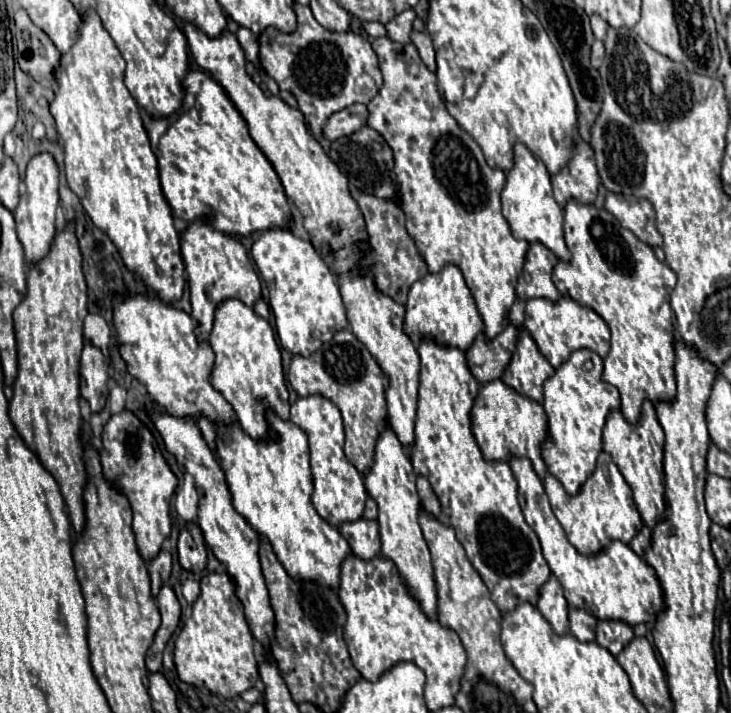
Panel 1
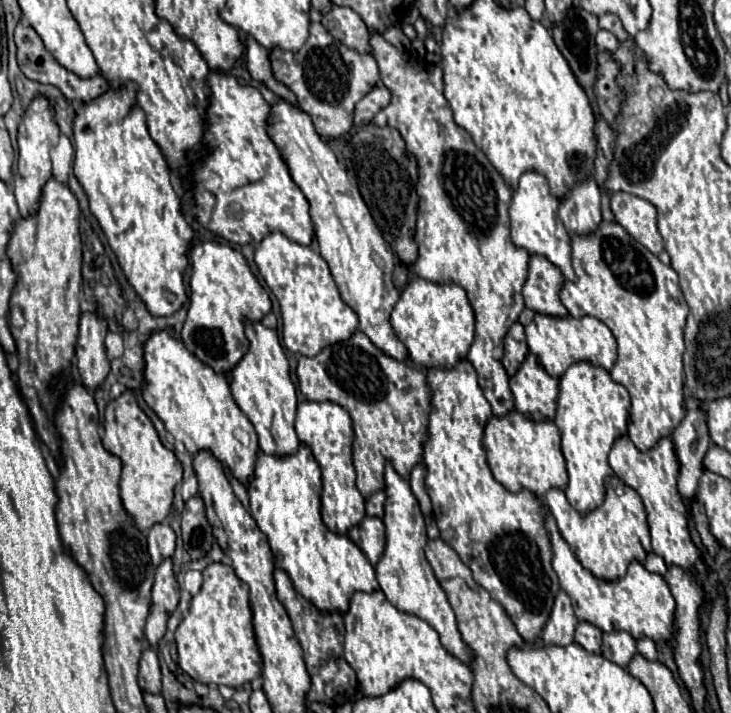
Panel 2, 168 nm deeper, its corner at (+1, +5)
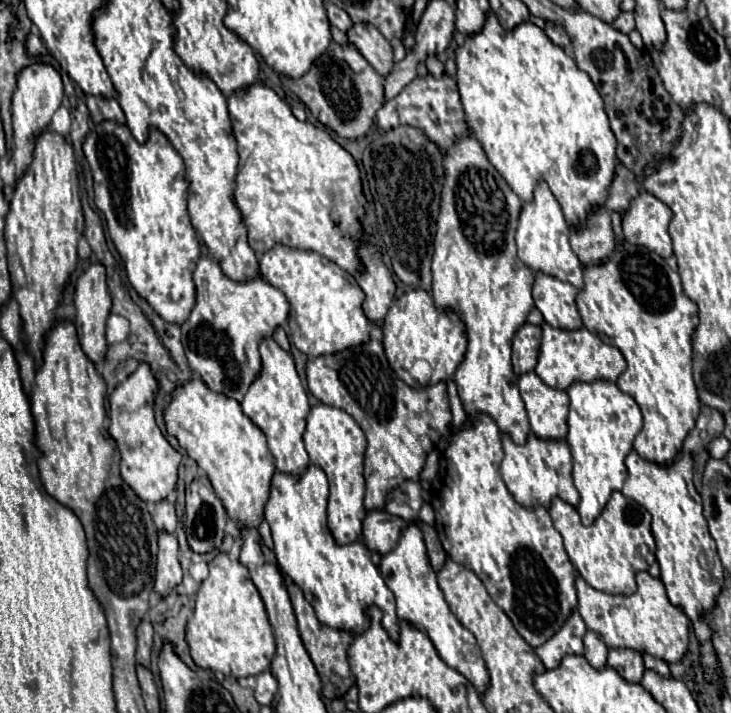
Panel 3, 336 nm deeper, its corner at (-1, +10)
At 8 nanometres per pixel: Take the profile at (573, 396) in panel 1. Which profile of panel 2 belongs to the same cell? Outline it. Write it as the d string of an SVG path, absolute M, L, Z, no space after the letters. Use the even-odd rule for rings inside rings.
M575 363L559 379L557 403L555 425L561 431L563 455L569 473L565 495L581 515L587 515L605 499L605 479L613 475L607 457L613 443L627 433L631 399L627 389L623 385L617 385L605 369L593 367L589 363Z

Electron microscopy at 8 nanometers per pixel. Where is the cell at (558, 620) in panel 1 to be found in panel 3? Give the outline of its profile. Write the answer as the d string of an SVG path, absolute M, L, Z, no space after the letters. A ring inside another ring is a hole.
M577 610L571 612L569 620L539 648L535 648L537 656L545 664L545 668L555 668L565 654L583 654L583 634L587 626Z

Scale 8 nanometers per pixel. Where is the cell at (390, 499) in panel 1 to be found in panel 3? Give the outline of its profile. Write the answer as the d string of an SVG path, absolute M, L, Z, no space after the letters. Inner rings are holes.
M413 520L409 522L399 536L399 544L381 558L379 564L379 572L385 580L385 584L391 588L391 592L395 594L397 600L397 616L401 620L411 622L417 628L423 628L431 642L435 644L439 656L455 670L459 670L481 694L487 688L489 682L489 674L485 668L485 662L481 658L481 650L477 646L475 636L455 618L455 614L451 612L449 604L445 602L445 596L437 584L437 574L429 562L427 556L427 548L425 548L425 540L423 540L423 532L419 528L419 524Z

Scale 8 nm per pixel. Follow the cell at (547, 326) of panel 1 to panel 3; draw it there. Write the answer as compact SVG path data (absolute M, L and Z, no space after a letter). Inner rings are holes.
M541 322L541 346L539 346L535 372L547 386L567 390L575 380L589 382L589 380L605 378L615 382L619 374L625 370L625 366L627 364L619 348L611 344L603 344L595 332L589 332L587 328L563 330L563 328L553 328L547 322Z

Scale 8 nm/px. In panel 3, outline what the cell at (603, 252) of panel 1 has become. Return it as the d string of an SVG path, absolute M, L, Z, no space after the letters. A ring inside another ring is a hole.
M615 242L613 252L607 260L591 266L583 266L585 286L577 294L577 308L583 320L583 326L595 332L605 344L613 344L625 356L627 368L617 378L617 386L631 394L641 408L643 428L635 438L635 452L651 462L669 464L681 450L681 444L687 432L695 426L695 418L699 414L699 398L697 388L691 374L691 334L699 322L697 306L687 300L681 288L681 278L675 270L667 266L667 262L643 248L629 242Z

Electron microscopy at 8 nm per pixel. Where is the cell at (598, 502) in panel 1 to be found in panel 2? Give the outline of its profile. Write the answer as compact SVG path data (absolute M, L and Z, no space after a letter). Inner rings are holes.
M609 477L605 481L605 487L607 487L607 497L603 505L593 509L585 517L579 515L569 505L561 489L549 489L543 503L551 511L561 537L567 541L577 561L587 571L591 571L597 579L619 581L621 577L625 577L627 565L631 561L639 561L639 563L645 561L647 553L651 551L651 539L649 539L649 527L647 527L647 517L641 497L617 477Z

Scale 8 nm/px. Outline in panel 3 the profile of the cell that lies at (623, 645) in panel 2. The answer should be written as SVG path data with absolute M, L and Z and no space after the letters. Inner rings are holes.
M611 648L607 664L615 668L627 682L639 682L645 670L641 654L631 648Z

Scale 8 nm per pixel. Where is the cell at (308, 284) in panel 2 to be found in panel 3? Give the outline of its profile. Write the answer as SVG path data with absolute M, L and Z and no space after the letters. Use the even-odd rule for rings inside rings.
M275 244L259 260L261 276L271 286L281 290L291 306L287 331L297 350L307 356L323 356L357 346L369 340L373 322L363 314L363 290L355 278L325 256L309 250Z

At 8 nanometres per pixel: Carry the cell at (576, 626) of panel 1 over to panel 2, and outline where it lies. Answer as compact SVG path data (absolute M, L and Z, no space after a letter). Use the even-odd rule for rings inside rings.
M579 623L575 629L575 643L579 643L585 651L599 655L601 653L601 631L591 623Z

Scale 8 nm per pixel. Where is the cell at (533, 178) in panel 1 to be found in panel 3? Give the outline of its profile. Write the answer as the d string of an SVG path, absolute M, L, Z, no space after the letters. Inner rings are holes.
M539 180L537 188L533 192L533 200L523 204L523 210L521 210L519 222L517 222L515 240L517 240L519 258L533 272L545 272L545 274L551 274L551 276L555 276L555 278L559 278L563 282L573 284L575 288L583 288L583 270L581 270L579 258L575 256L575 252L569 246L567 222L563 218L559 202L551 194L545 180Z

